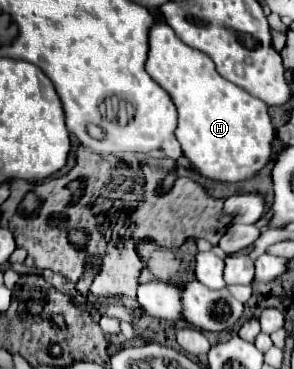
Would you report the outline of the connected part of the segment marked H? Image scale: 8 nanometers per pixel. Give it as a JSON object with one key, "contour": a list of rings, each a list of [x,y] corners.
{"contour":[[[167,23],[151,25],[145,71],[151,75],[151,79],[157,85],[161,85],[167,91],[167,95],[175,103],[175,107],[177,107],[177,131],[175,131],[177,141],[181,143],[183,155],[189,157],[189,161],[201,175],[215,179],[215,181],[225,181],[225,183],[245,181],[245,179],[251,179],[259,169],[263,169],[269,163],[271,141],[275,137],[275,131],[273,131],[273,125],[271,125],[271,119],[267,113],[267,105],[263,101],[259,101],[257,97],[249,95],[247,91],[243,91],[239,85],[223,79],[217,73],[215,63],[205,53],[179,41],[175,31]]]}

